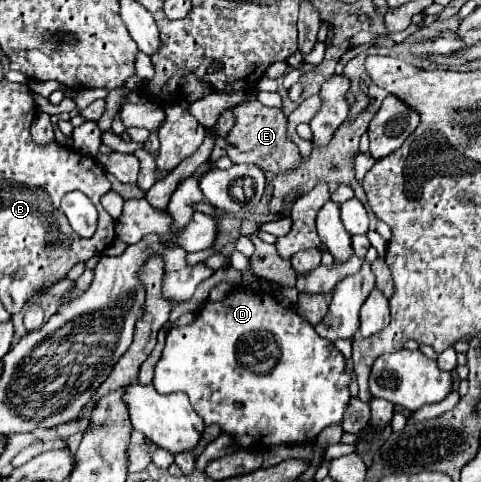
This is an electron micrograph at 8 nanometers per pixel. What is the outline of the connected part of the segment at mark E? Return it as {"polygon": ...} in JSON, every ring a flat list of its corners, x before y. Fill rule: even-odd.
{"polygon":[[253,100,239,104,235,110,237,122,227,136,227,156,233,164,255,164,263,172,291,172,301,164,301,154,295,142,287,140,287,118,277,108,267,108]]}

